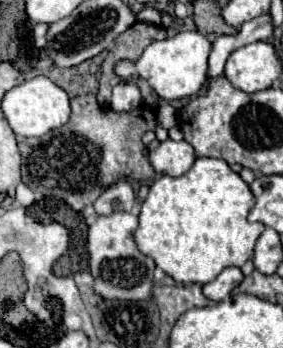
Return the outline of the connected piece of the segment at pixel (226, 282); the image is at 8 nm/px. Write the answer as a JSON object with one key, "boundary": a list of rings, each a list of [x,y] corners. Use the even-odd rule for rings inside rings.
{"boundary":[[[225,268],[215,280],[203,286],[203,296],[213,302],[219,302],[227,298],[239,286],[241,280],[243,280],[243,272],[239,268]]]}

